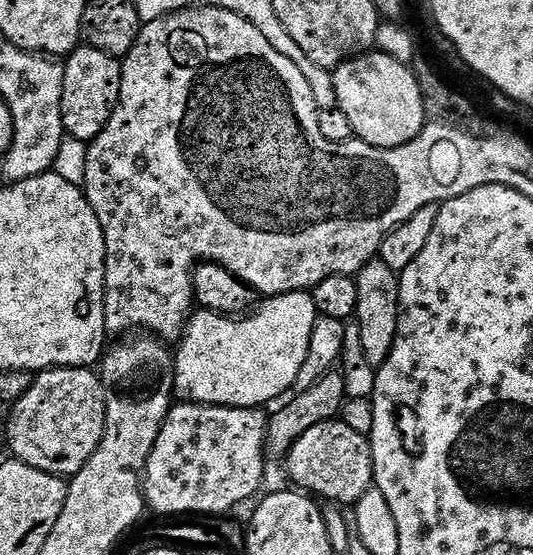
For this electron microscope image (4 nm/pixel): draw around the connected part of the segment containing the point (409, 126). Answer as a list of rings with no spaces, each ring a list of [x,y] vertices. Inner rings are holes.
[[[372,51],[353,57],[333,73],[339,100],[337,108],[345,111],[358,140],[373,147],[392,149],[409,143],[423,130],[428,120],[418,79],[408,66],[389,55]]]

